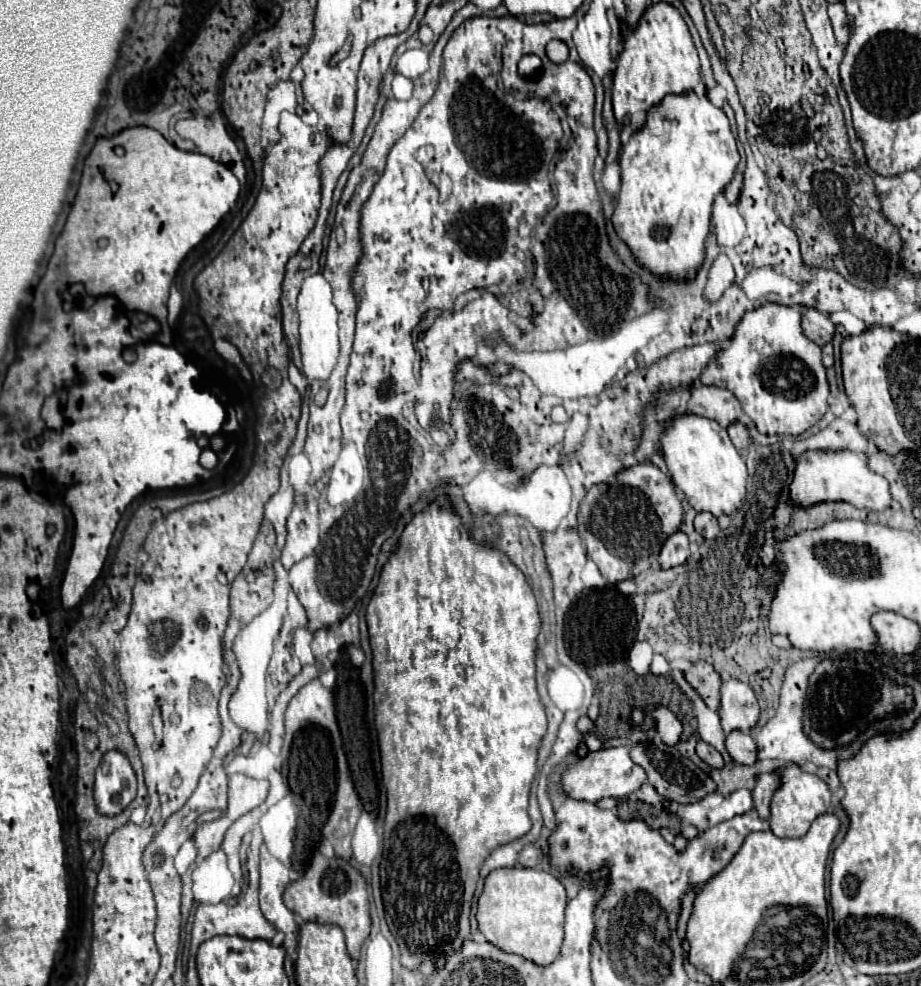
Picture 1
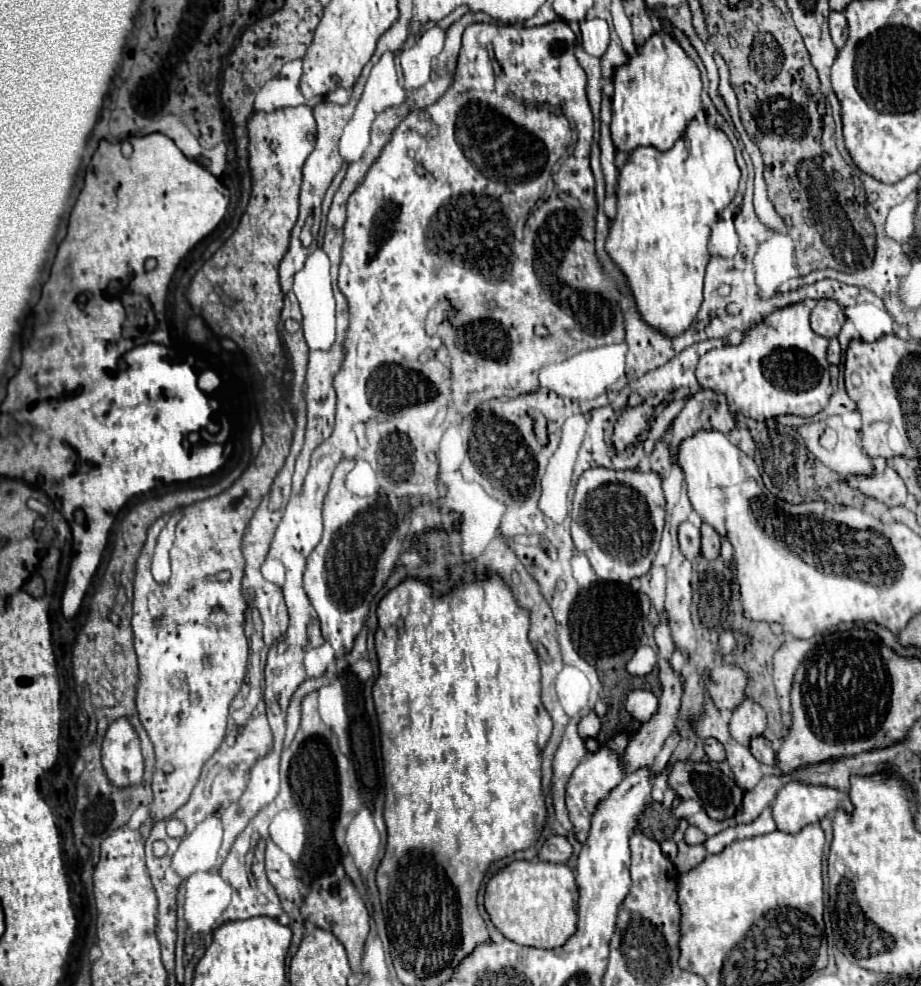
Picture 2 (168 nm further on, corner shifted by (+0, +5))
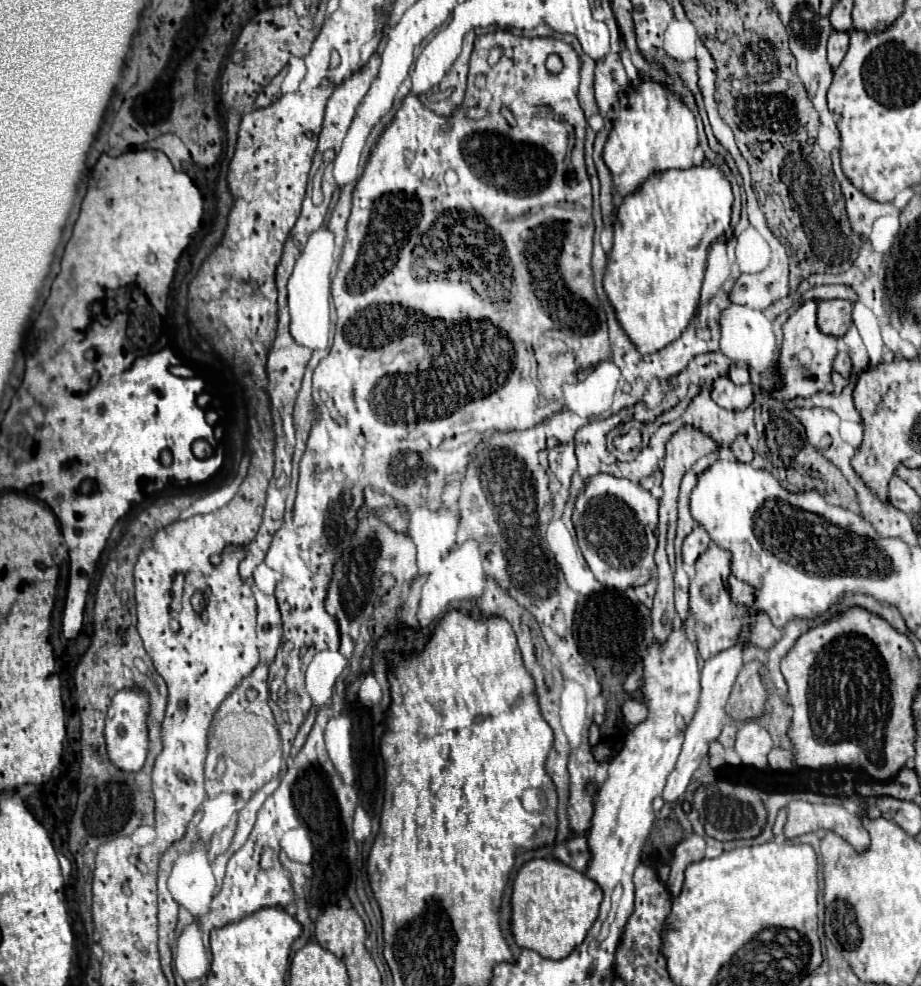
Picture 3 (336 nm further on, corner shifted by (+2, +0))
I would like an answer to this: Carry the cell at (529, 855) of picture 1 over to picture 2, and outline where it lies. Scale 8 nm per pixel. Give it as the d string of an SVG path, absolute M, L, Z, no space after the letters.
M550 836L544 842L544 846L542 846L540 854L538 854L540 860L546 860L546 862L562 862L562 864L568 862L570 856L572 856L572 844L564 836Z

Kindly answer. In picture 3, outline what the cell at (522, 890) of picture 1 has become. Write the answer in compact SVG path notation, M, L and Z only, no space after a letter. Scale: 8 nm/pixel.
M532 859L520 867L512 887L512 913L510 913L510 933L518 947L532 949L546 959L564 959L568 957L586 937L586 931L592 927L600 907L600 887L588 879L584 873L566 867L554 859Z

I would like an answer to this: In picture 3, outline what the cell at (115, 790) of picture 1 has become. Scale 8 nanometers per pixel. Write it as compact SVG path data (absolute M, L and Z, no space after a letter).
M122 689L114 699L112 705L108 709L108 717L106 717L106 729L104 729L104 737L106 737L106 749L108 749L108 757L112 761L112 765L120 771L140 771L146 759L146 751L148 751L148 731L146 731L146 713L148 713L148 699L142 691L136 689Z

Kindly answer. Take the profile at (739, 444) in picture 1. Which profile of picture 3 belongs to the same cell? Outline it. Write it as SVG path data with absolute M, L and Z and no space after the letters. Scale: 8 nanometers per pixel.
M744 435L736 437L736 441L732 443L732 453L742 463L750 463L752 461L752 447L748 445L748 441L746 441Z

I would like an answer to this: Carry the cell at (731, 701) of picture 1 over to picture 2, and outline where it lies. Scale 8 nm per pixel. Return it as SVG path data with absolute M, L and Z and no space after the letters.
M744 700L732 714L730 734L742 746L750 746L750 740L762 736L766 730L766 712L752 700Z

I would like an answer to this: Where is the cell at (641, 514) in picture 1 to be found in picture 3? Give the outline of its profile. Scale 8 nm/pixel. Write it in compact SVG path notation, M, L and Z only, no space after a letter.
M606 473L586 479L586 487L576 499L572 521L582 555L602 585L628 589L644 585L650 579L658 543L658 505L660 499L640 483Z

